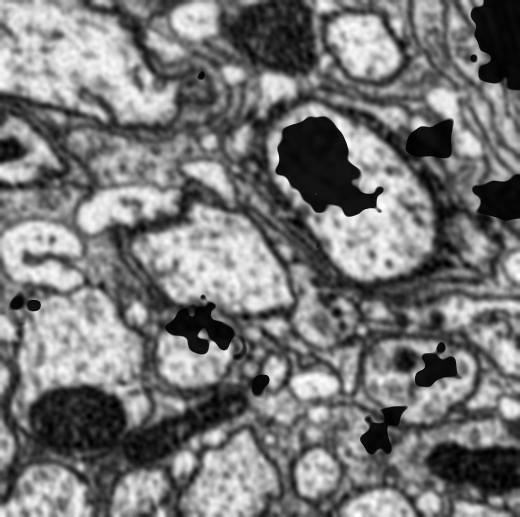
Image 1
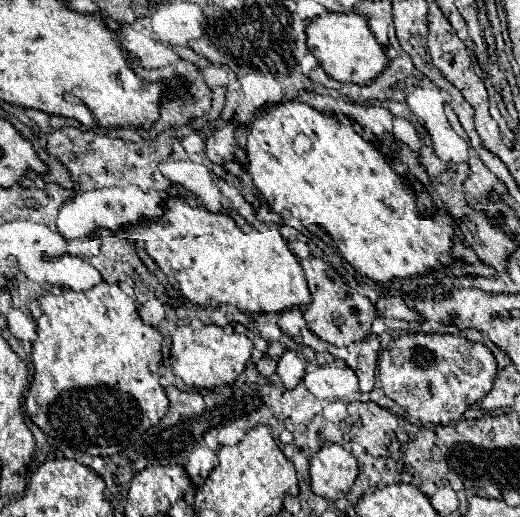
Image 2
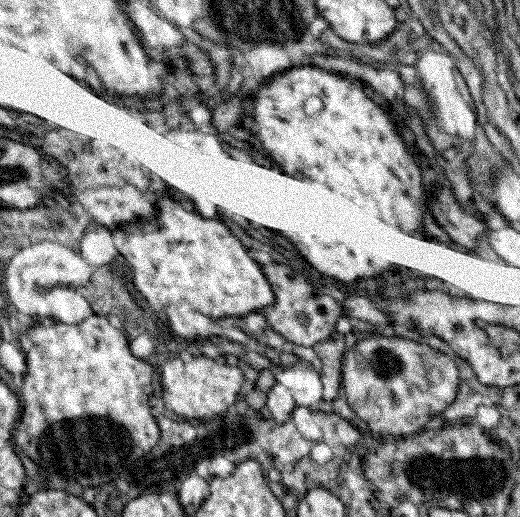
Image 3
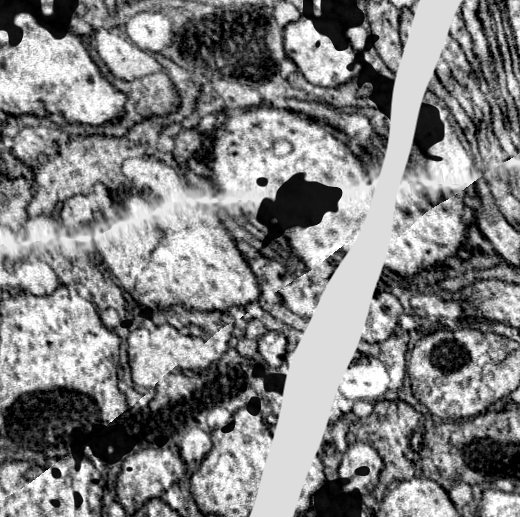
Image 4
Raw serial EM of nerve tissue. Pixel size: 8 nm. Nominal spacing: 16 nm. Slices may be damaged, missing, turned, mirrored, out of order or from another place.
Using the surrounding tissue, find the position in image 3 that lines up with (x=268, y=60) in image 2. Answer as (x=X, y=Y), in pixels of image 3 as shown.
(x=277, y=30)

